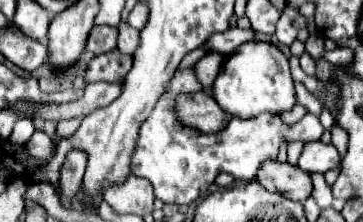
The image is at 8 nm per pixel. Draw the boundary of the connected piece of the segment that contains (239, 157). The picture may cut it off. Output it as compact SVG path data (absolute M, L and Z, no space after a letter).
M192 68L190 72L176 72L170 82L170 90L164 94L164 98L160 98L160 104L156 104L154 112L140 126L140 136L132 158L132 174L150 180L150 184L154 186L154 196L166 204L192 204L208 192L220 172L228 172L236 180L254 180L260 162L278 156L278 146L282 138L286 138L286 142L310 142L320 140L324 132L318 116L310 112L292 126L286 126L276 114L260 114L248 120L234 118L224 130L214 134L198 132L194 128L178 124L174 112L174 98L178 94L198 90L202 90L202 86L196 82Z

